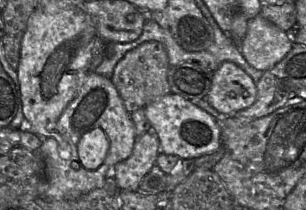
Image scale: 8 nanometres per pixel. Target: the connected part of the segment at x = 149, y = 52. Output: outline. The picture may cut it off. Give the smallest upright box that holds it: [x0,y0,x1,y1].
[110,41,171,113]

